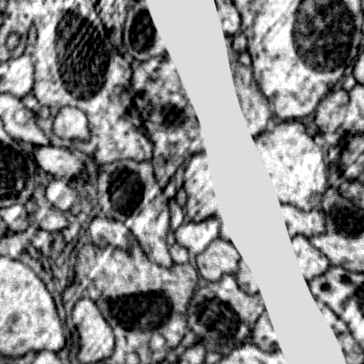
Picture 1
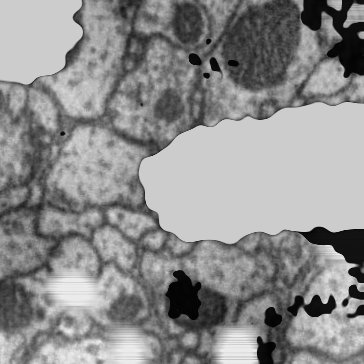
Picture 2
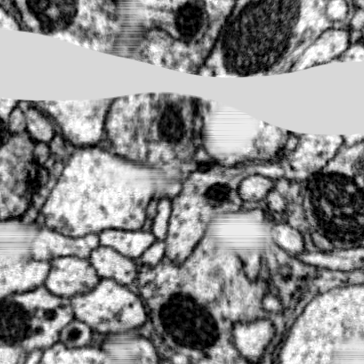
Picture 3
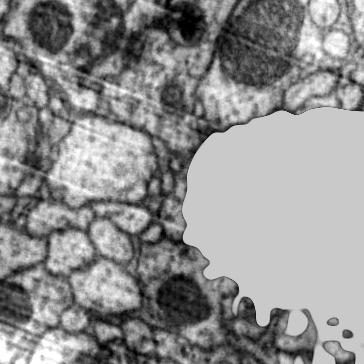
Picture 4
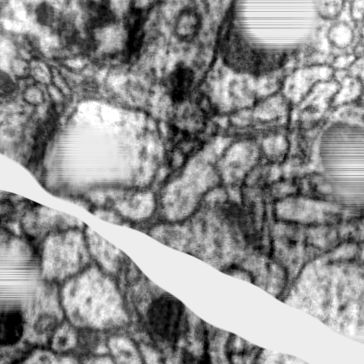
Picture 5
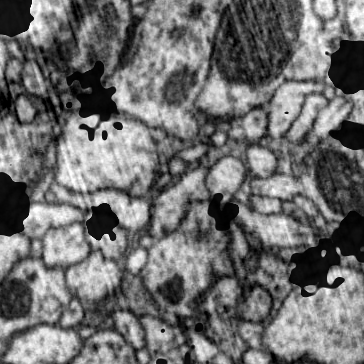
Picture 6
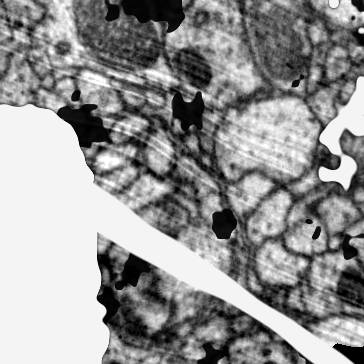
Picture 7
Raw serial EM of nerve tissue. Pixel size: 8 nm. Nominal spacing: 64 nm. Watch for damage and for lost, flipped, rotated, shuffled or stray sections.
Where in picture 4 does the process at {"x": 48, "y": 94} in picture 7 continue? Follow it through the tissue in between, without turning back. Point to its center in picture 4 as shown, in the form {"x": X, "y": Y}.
{"x": 350, "y": 97}

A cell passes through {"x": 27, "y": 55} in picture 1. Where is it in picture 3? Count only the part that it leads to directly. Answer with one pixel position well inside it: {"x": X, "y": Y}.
{"x": 330, "y": 43}

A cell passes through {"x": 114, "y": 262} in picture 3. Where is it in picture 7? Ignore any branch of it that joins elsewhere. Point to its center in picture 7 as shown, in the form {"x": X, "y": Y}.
{"x": 270, "y": 220}

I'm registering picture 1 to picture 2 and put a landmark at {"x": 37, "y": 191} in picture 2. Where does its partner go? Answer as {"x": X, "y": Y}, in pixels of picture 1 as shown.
{"x": 333, "y": 189}

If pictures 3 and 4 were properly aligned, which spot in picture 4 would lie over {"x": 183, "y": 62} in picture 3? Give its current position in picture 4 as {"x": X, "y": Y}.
{"x": 183, "y": 67}

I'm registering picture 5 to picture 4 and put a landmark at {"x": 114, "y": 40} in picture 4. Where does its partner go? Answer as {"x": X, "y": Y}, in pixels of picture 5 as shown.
{"x": 115, "y": 37}

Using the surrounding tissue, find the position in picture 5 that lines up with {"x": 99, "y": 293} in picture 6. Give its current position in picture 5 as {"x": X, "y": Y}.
{"x": 91, "y": 312}

